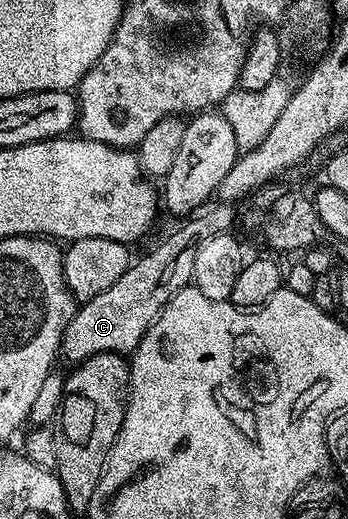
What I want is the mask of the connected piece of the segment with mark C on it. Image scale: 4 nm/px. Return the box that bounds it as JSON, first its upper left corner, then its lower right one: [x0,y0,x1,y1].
[59,203,238,363]

